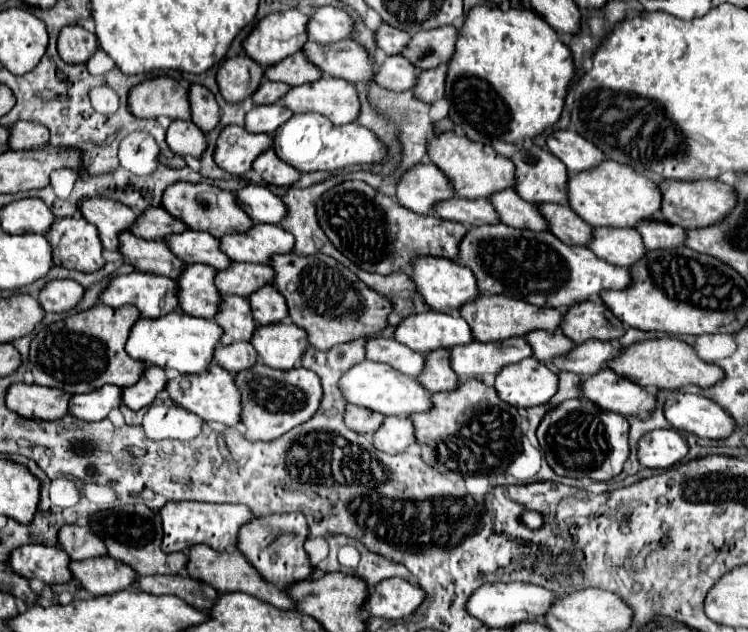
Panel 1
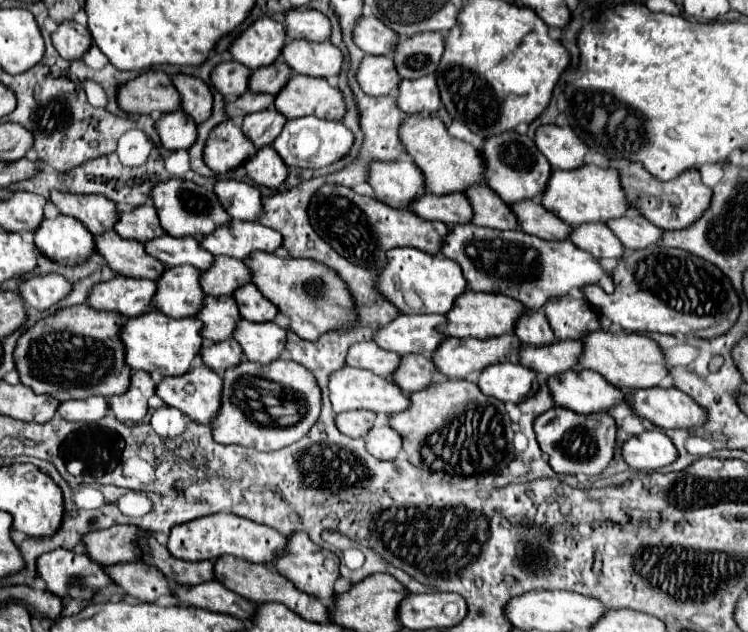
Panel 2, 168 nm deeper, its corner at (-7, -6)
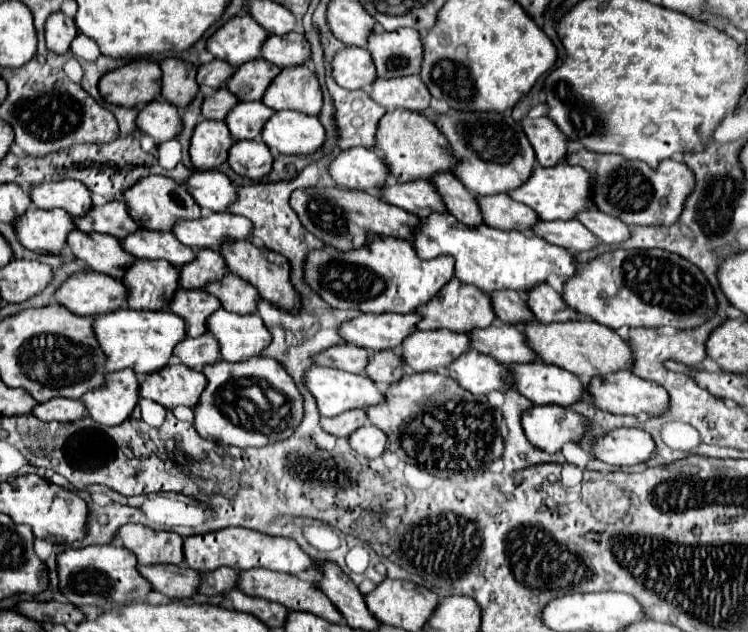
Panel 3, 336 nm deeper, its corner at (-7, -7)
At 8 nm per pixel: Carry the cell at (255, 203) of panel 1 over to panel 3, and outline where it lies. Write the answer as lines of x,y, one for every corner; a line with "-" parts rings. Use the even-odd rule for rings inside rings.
199,170
185,182
185,186
189,188
197,204
201,204
201,208
207,212
227,212
229,206
239,198
233,180
217,170

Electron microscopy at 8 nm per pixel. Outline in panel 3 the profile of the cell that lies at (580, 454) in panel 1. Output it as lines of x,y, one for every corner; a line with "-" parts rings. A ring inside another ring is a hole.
531,406
521,416
525,436
547,454
559,452
567,442
581,442
589,430
589,420
571,408

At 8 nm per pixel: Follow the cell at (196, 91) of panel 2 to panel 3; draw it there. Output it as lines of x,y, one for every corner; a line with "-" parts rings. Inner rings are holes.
167,58
161,62
161,70
163,70
161,96
167,102
175,104
179,110
187,108
199,92
199,84
195,80
197,68
191,62
179,58

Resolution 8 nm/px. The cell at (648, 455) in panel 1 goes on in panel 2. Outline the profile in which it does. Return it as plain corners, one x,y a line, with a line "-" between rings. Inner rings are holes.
653,429
627,439
621,445
621,455
631,469
657,471
677,459
677,449
665,433

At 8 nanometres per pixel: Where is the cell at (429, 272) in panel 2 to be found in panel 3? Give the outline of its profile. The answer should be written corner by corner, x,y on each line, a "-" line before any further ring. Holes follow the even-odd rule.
373,236
363,250
337,252
325,246
323,252
311,252
307,256
305,276
311,290
319,292
321,298
333,308
351,308
361,312
415,312
427,304
437,292
453,278
455,266
451,256
439,256
423,260
407,240

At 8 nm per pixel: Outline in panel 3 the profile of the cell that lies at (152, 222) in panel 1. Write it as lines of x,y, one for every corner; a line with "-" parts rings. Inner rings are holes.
121,200
107,202
105,206
93,206
93,212
89,216
83,216
81,220
75,218
77,230
81,232
101,232
115,236
119,240
127,238
129,234
137,232
141,226
131,218
129,208

